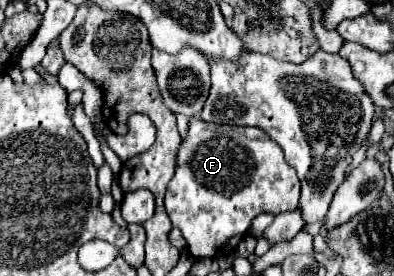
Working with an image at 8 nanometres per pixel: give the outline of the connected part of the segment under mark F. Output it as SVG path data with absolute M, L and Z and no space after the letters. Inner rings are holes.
M191 118L189 138L181 142L177 154L177 170L171 178L165 194L167 214L187 240L189 254L193 258L219 258L231 254L247 234L251 220L261 212L281 214L297 208L299 202L299 178L295 170L283 160L283 150L259 128L231 128L207 124Z

